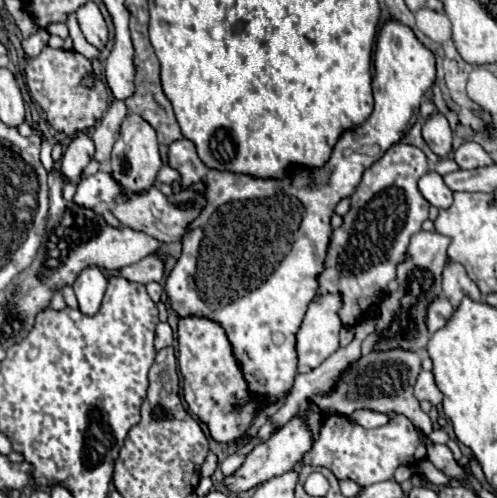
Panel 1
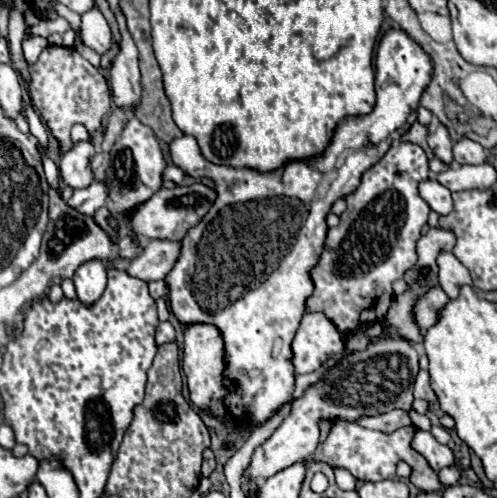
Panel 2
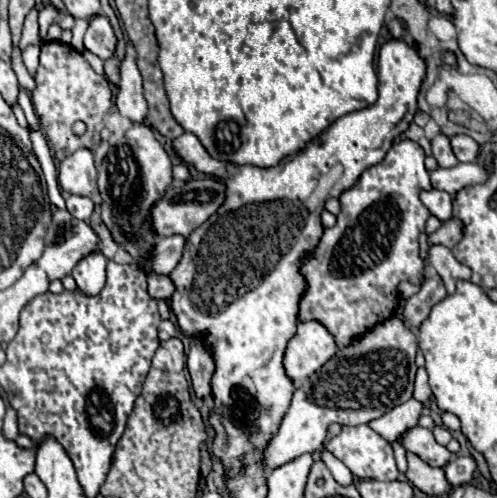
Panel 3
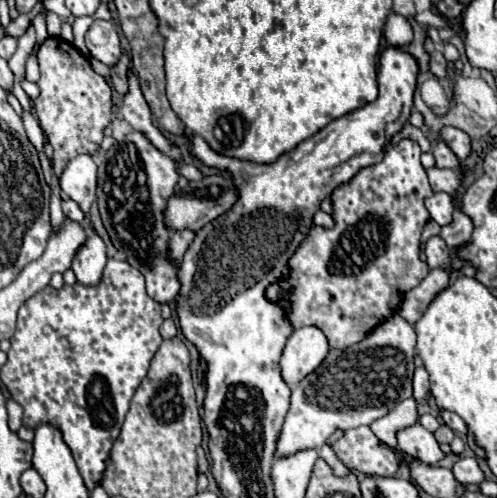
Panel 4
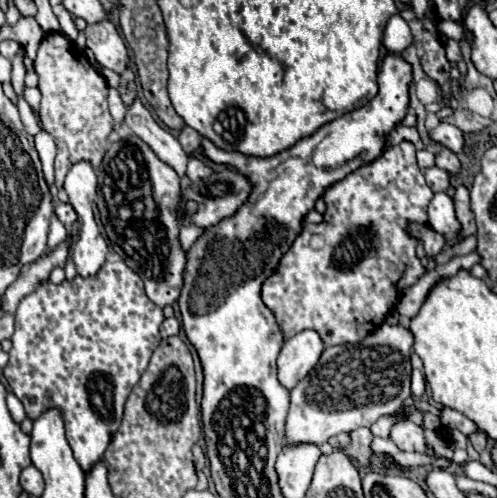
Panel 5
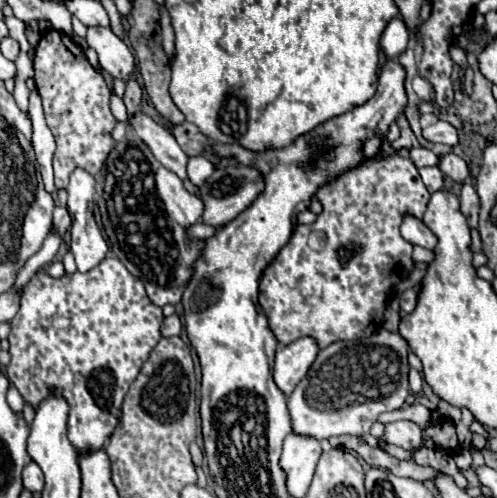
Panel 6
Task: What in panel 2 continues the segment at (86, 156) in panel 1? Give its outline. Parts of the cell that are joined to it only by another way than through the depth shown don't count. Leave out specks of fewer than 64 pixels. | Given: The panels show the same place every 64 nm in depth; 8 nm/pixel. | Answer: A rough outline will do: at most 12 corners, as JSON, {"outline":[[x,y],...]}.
{"outline":[[76,142],[60,158],[62,182],[86,188],[96,154],[92,142]]}

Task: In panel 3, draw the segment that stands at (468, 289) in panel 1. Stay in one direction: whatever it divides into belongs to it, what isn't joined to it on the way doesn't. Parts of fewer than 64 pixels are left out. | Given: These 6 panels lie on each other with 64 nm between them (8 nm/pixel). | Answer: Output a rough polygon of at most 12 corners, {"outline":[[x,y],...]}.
{"outline":[[430,248],[430,264],[448,294],[456,280],[470,280],[470,268],[460,264],[448,248]]}

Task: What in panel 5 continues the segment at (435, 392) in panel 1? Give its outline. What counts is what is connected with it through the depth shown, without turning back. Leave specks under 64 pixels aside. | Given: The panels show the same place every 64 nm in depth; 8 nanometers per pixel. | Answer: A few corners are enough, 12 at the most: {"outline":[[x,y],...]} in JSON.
{"outline":[[412,372],[412,396],[420,398],[426,392],[424,372]]}

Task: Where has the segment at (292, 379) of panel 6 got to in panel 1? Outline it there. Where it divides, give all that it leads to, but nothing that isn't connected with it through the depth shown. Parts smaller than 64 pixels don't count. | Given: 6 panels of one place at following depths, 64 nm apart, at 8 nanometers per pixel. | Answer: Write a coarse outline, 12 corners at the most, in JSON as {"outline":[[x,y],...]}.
{"outline":[[342,294],[316,296],[296,334],[298,372],[338,350]]}

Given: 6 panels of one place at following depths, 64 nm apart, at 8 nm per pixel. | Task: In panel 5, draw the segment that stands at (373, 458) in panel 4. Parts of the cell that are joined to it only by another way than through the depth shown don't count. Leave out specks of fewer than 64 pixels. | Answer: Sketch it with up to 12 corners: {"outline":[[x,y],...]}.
{"outline":[[370,428],[350,432],[344,454],[368,468],[374,456]]}

